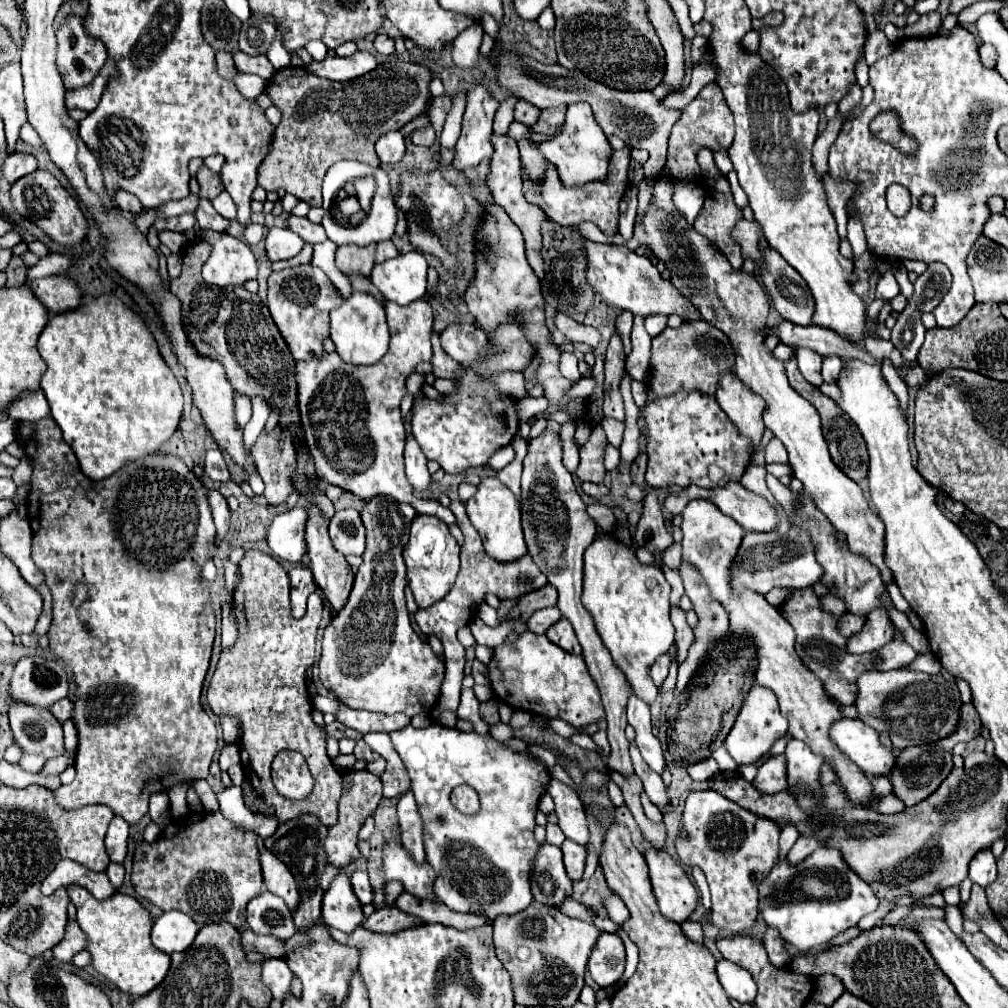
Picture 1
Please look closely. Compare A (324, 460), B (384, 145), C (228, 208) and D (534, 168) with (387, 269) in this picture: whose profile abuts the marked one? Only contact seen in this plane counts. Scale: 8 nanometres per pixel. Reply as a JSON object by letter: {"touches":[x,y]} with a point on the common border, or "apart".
{"A":{"touches":[405,305]},"B":"apart","C":"apart","D":"apart"}

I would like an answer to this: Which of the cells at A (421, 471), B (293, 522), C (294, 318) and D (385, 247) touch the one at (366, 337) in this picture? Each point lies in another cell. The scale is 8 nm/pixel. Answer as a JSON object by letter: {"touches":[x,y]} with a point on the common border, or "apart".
{"A":"apart","B":"apart","C":{"touches":[329,317]},"D":"apart"}

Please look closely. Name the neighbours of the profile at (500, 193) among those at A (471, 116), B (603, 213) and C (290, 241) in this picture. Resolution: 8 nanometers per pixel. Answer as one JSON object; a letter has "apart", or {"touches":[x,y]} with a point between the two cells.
{"A":{"touches":[492,145]},"B":{"touches":[526,198]},"C":"apart"}

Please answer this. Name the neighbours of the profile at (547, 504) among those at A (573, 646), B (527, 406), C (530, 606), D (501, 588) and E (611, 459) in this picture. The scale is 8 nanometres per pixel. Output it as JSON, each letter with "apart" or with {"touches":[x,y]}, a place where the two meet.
{"A":{"touches":[574,633]},"B":"apart","C":{"touches":[556,591]},"D":{"touches":[538,567]},"E":"apart"}

